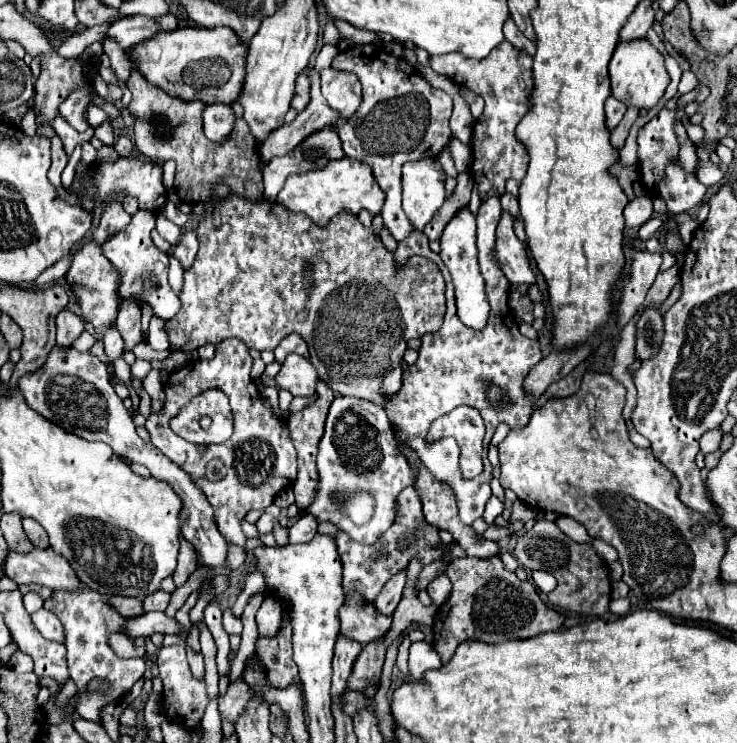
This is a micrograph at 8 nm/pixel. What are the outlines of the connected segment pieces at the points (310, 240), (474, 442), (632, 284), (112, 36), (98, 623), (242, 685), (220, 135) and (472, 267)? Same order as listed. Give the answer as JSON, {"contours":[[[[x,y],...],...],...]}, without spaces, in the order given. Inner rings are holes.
{"contours":[[[[231,196],[229,200],[223,200],[215,206],[213,214],[205,214],[203,220],[199,222],[197,228],[197,238],[199,238],[199,252],[195,256],[195,264],[185,272],[185,286],[181,292],[181,310],[175,318],[171,318],[167,322],[167,330],[169,330],[169,340],[171,340],[171,350],[183,350],[183,352],[191,352],[201,348],[203,344],[211,342],[211,344],[219,344],[225,338],[239,338],[243,340],[249,348],[255,350],[275,350],[277,344],[289,336],[289,334],[299,334],[307,344],[309,350],[315,350],[315,370],[319,372],[319,378],[337,394],[341,396],[355,396],[361,400],[371,400],[373,404],[379,404],[383,410],[387,406],[387,400],[391,400],[389,394],[385,394],[381,390],[383,386],[383,378],[395,370],[397,366],[401,366],[403,362],[403,354],[407,350],[407,342],[411,338],[421,338],[425,332],[435,332],[439,330],[443,316],[445,316],[445,280],[443,274],[439,270],[439,266],[433,260],[427,260],[423,256],[411,256],[411,260],[407,260],[405,266],[397,268],[393,252],[387,250],[381,242],[381,238],[375,234],[373,228],[365,228],[359,218],[351,212],[341,212],[339,216],[335,216],[329,226],[319,228],[317,224],[313,224],[311,218],[303,216],[303,214],[293,214],[287,212],[283,206],[279,206],[277,202],[249,202],[237,196]],[[305,264],[313,264],[313,286],[311,286],[311,274],[309,272],[301,272],[301,266]]],[[[459,406],[447,416],[433,422],[433,426],[453,426],[453,436],[461,446],[461,470],[465,478],[475,478],[483,472],[483,436],[485,424],[475,408]]],[[[643,250],[633,256],[631,272],[623,286],[623,298],[617,308],[617,320],[621,326],[627,324],[637,314],[637,308],[643,304],[647,290],[651,288],[659,272],[659,266],[661,266],[661,252]]],[[[129,16],[129,18],[113,22],[107,28],[103,40],[115,40],[123,50],[129,50],[135,44],[155,36],[157,32],[161,32],[161,30],[157,28],[155,18],[149,18],[149,16]]],[[[79,588],[79,592],[63,592],[63,590],[55,590],[51,594],[51,598],[45,600],[45,608],[51,610],[53,614],[57,614],[57,618],[63,622],[65,628],[65,648],[67,648],[67,666],[69,666],[69,674],[77,684],[77,692],[79,692],[79,702],[77,702],[77,714],[85,720],[93,720],[99,722],[99,710],[113,702],[119,700],[121,696],[125,696],[131,686],[143,676],[145,672],[145,662],[141,658],[137,660],[121,660],[115,656],[115,652],[111,650],[111,646],[107,644],[107,634],[109,632],[117,632],[123,626],[123,616],[119,616],[107,602],[107,596],[89,590],[89,588]],[[93,678],[107,678],[111,682],[111,692],[101,696],[99,692],[87,692],[87,684]]],[[[243,678],[231,682],[231,694],[217,694],[221,720],[235,724],[237,716],[243,716],[243,708],[247,708],[247,700],[251,700],[251,688]]],[[[211,104],[203,110],[203,122],[205,122],[205,134],[209,140],[223,140],[235,122],[235,114],[231,106],[227,104]]],[[[461,208],[453,220],[447,224],[441,236],[441,258],[451,272],[455,284],[455,298],[457,298],[457,316],[461,322],[473,330],[481,330],[487,324],[489,304],[485,298],[485,282],[479,272],[477,264],[477,248],[475,248],[475,216],[467,208]]]]}

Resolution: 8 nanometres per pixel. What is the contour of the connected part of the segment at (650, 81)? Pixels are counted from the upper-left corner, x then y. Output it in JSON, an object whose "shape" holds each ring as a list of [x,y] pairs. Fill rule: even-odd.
{"shape":[[[647,38],[617,44],[613,58],[609,62],[609,78],[613,96],[623,100],[627,106],[639,108],[653,108],[671,82],[669,72],[665,68],[665,56]]]}

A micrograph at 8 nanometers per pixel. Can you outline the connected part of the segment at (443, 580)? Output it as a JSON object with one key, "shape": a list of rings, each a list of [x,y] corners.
{"shape":[[[439,574],[437,578],[431,580],[431,584],[427,586],[427,592],[433,598],[435,606],[441,606],[447,600],[449,592],[451,592],[451,580],[445,574]]]}

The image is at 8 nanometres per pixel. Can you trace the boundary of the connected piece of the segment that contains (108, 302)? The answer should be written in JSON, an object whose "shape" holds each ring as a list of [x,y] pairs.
{"shape":[[[89,240],[87,244],[83,244],[79,248],[65,280],[71,288],[71,292],[79,300],[79,310],[81,310],[81,316],[83,316],[85,322],[93,324],[99,330],[111,328],[111,324],[115,324],[119,304],[121,304],[121,298],[119,298],[119,280],[121,280],[121,276],[119,276],[119,270],[103,256],[101,248],[93,240]]]}

